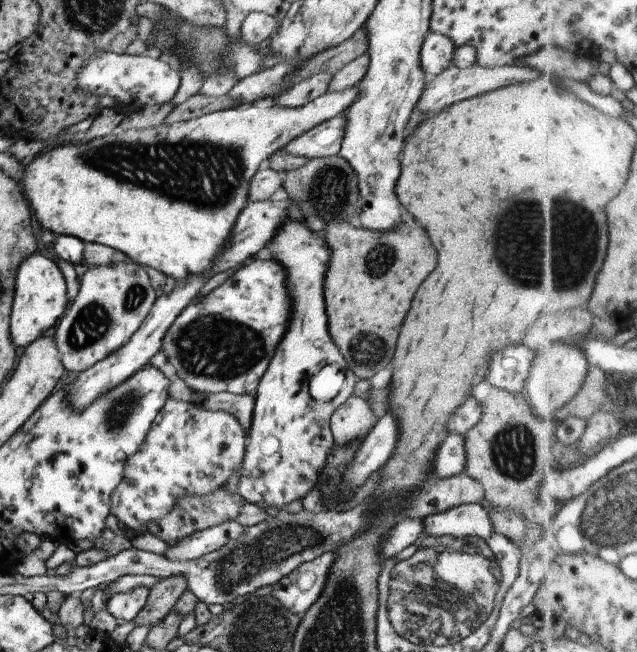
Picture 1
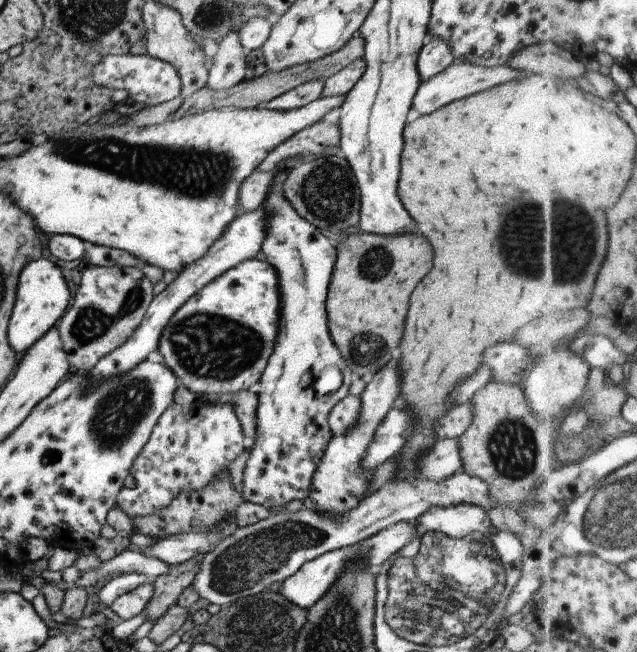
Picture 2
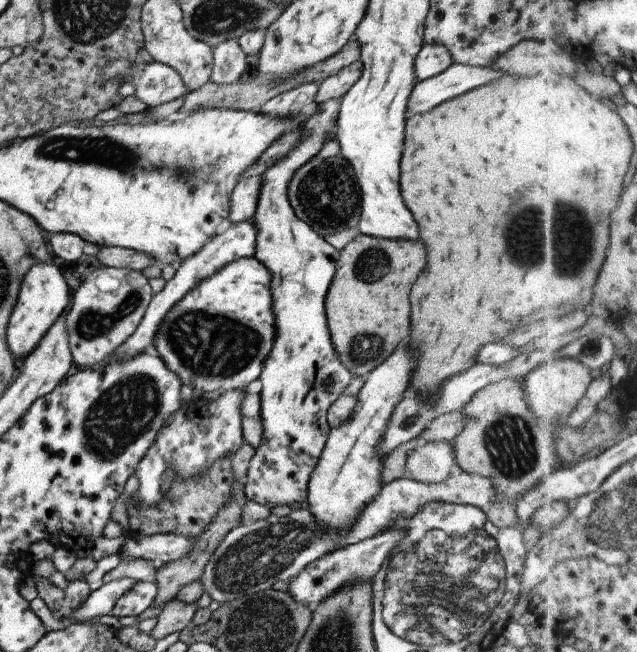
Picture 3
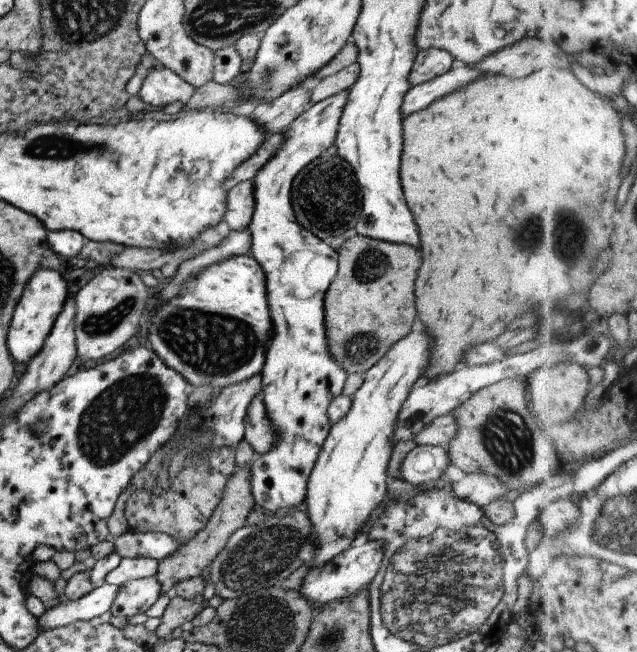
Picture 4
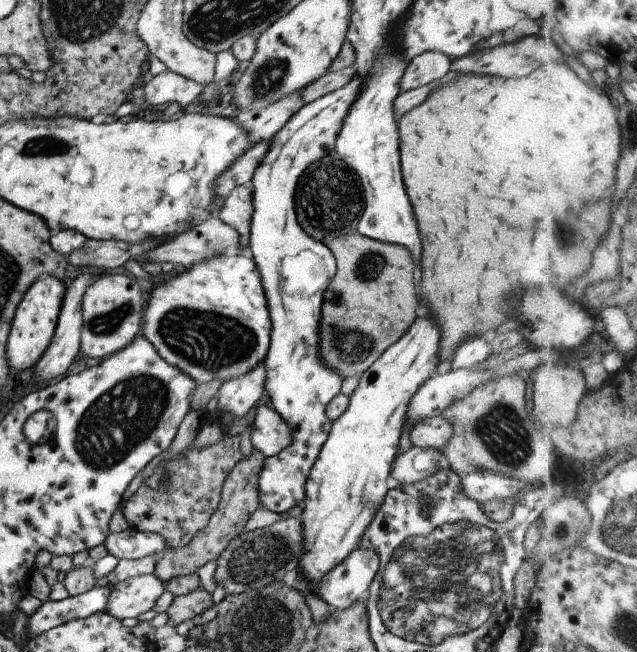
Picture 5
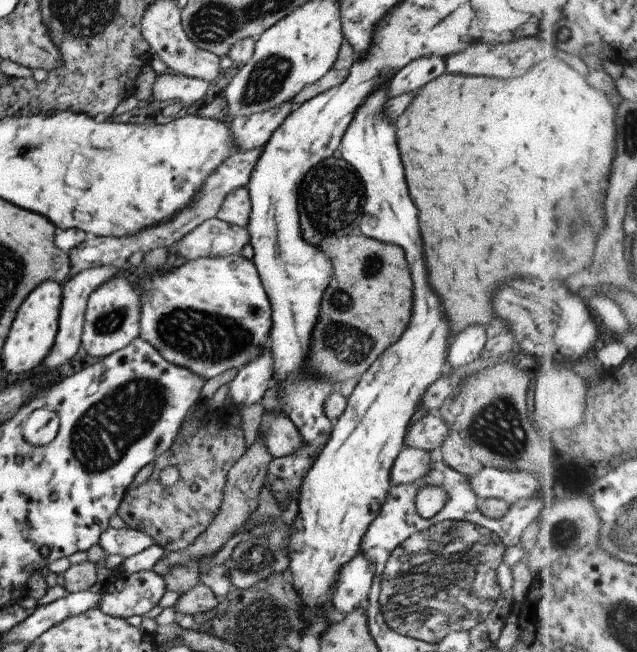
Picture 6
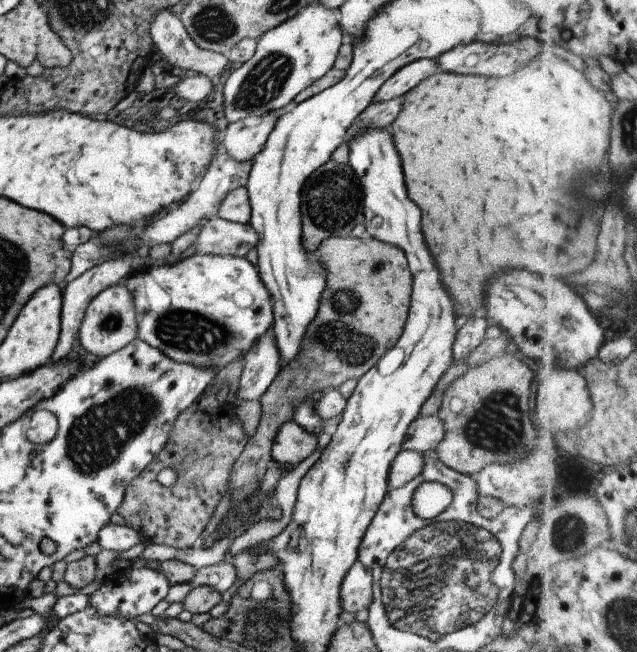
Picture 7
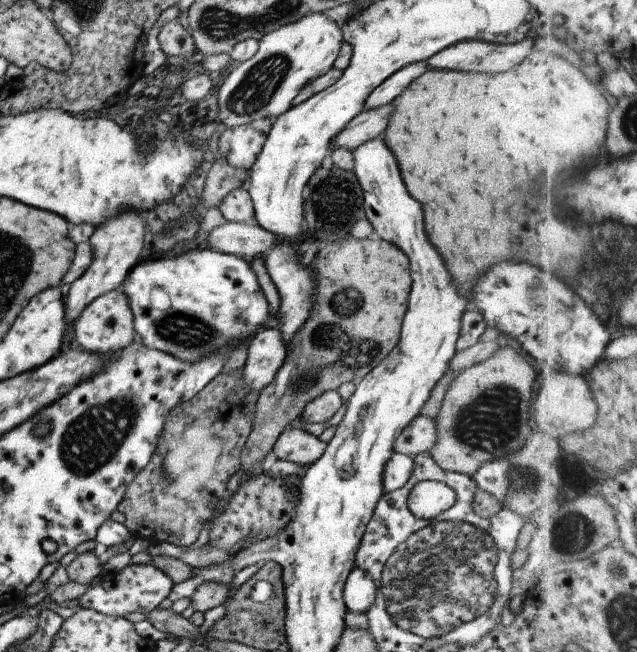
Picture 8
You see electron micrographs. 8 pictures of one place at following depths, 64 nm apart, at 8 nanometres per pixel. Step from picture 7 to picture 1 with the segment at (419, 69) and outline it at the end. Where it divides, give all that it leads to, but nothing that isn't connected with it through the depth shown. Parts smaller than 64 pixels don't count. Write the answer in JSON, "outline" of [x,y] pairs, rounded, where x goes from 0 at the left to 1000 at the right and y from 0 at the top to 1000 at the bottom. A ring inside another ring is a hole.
{"outline":[[[675,46],[658,80],[662,107],[672,117],[694,113],[706,101],[714,75],[702,55]]]}

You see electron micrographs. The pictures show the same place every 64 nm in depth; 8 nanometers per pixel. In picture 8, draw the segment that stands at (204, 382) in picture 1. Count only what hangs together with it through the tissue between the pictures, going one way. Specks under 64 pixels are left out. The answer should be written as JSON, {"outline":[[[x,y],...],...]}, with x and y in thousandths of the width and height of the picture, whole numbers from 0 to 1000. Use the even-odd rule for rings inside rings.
{"outline":[[[314,380],[267,396],[228,391],[195,426],[192,446],[201,454],[215,518],[235,535],[246,535],[279,552],[308,555],[333,540],[366,537],[399,512],[424,485],[425,469],[396,414],[394,405],[369,391]]]}

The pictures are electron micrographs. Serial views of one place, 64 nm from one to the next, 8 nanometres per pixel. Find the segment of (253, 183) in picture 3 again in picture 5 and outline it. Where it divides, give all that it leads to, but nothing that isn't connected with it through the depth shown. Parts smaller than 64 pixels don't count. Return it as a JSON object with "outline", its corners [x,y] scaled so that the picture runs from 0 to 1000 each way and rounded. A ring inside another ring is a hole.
{"outline":[[[389,279],[386,284],[369,288],[349,307],[349,319],[342,325],[349,340],[359,344],[377,357],[374,385],[389,396],[396,396],[391,357],[397,324],[394,285],[396,282]]]}

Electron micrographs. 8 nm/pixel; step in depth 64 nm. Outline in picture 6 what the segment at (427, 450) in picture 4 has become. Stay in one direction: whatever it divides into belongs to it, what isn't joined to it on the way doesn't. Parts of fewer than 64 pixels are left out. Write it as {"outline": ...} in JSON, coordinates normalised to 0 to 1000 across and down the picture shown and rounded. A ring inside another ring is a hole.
{"outline":[[[650,686],[628,692],[614,718],[614,735],[619,744],[636,744],[662,733],[677,716],[675,693]]]}

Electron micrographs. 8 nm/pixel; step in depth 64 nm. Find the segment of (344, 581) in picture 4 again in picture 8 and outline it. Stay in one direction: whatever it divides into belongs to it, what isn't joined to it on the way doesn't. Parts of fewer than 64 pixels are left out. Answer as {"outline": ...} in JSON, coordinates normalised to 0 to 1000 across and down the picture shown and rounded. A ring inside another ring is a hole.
{"outline":[[[557,868],[540,896],[540,926],[546,937],[578,940],[590,919],[592,902],[584,887]]]}

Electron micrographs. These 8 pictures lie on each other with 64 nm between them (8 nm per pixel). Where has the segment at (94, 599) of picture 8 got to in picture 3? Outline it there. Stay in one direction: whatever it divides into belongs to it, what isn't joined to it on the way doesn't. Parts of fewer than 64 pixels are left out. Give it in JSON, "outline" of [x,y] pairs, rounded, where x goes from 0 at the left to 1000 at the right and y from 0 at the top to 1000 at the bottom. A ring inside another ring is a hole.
{"outline":[[[214,891],[188,917],[184,917],[173,942],[195,945],[218,945],[243,922],[248,900],[242,891]]]}

